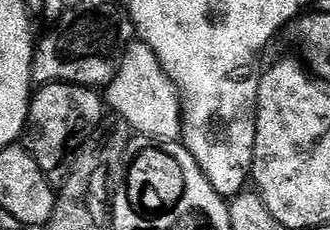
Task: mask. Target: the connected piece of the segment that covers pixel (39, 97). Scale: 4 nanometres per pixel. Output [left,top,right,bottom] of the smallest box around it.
[22,84,105,174]

